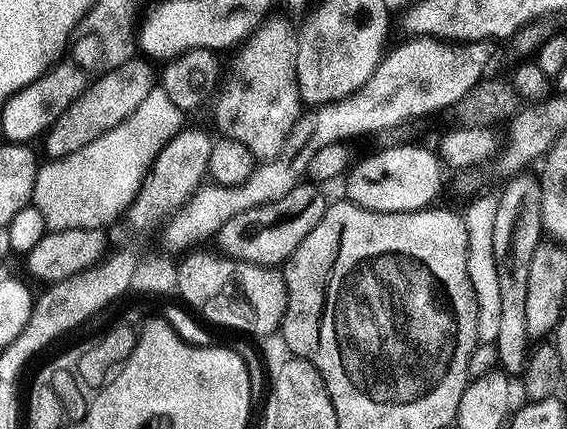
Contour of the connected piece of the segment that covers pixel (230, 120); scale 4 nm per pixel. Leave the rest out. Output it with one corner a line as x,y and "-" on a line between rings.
276,17
266,20
240,48
233,61
233,74
229,82
227,77
220,86
215,97
217,106
213,109
218,134
235,139
235,143
243,143
261,163
283,151
289,132
303,112
297,86
297,33
283,18

